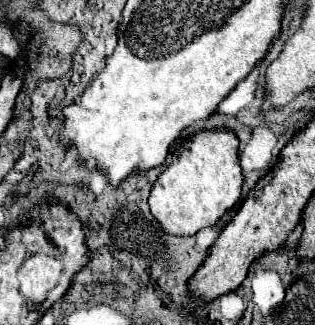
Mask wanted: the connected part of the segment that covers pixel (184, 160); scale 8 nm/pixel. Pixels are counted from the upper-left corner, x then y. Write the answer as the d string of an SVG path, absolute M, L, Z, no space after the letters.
M226 127L200 131L176 145L172 163L162 171L152 187L148 199L150 211L166 233L194 235L204 227L212 227L230 207L236 205L242 183L244 175L238 159L238 137L234 131Z

